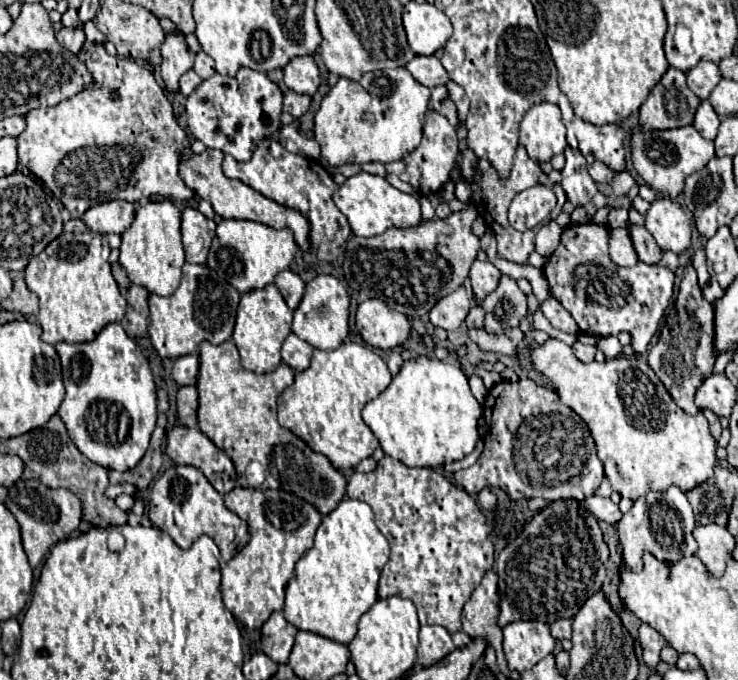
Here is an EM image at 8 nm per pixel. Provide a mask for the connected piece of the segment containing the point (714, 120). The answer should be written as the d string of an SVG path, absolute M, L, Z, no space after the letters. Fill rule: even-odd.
M702 101L696 111L696 117L694 117L696 131L706 139L714 139L718 133L718 125L720 125L720 119L718 119L716 111L712 109L712 105L708 101Z

